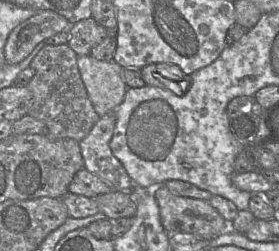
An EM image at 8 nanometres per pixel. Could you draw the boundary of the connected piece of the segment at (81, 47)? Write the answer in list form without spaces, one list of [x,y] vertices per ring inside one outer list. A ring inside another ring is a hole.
[[[92,17],[71,25],[68,32],[67,44],[78,56],[90,55],[91,49],[107,35],[107,29]]]

